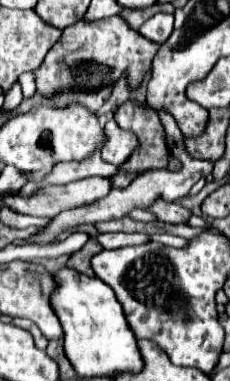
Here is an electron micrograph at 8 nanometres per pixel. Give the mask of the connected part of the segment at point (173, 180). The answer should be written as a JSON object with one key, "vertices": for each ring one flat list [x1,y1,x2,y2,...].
{"vertices":[[157,111,159,117,161,117,161,123,165,127,165,137,167,137,167,143,173,143,173,151,175,151,175,157,183,163,183,169,181,171,147,171,143,175,139,175,133,183,129,183,129,187,123,187,123,189,113,189,105,199,93,203,93,205,87,205,87,207,77,207,77,209,69,209,69,211,61,211,57,217,53,217,43,229,39,229,35,235,31,235,29,239,25,239,27,243,35,243,35,245,51,245,57,241,57,237,73,227,79,227,79,225,97,225,97,223,106,222,122,218,123,215,127,215,131,209,135,207,147,207,149,203,153,203,157,197,165,199,165,201,177,201,181,197,185,197,189,193,189,189,203,177,209,177,211,171,213,171,213,161,201,161,201,159,193,159,187,155,187,151,183,149,183,135,173,119,173,115,169,115,167,111]]}

